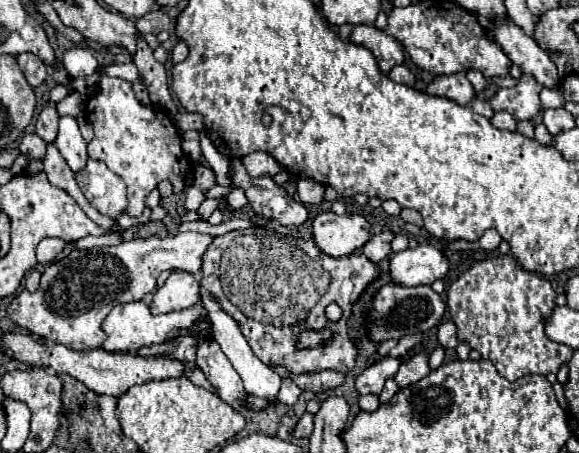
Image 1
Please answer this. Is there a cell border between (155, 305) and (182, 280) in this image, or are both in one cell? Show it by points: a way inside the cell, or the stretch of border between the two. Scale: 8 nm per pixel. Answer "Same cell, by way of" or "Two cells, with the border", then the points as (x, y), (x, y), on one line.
Same cell, by way of (168, 291)

